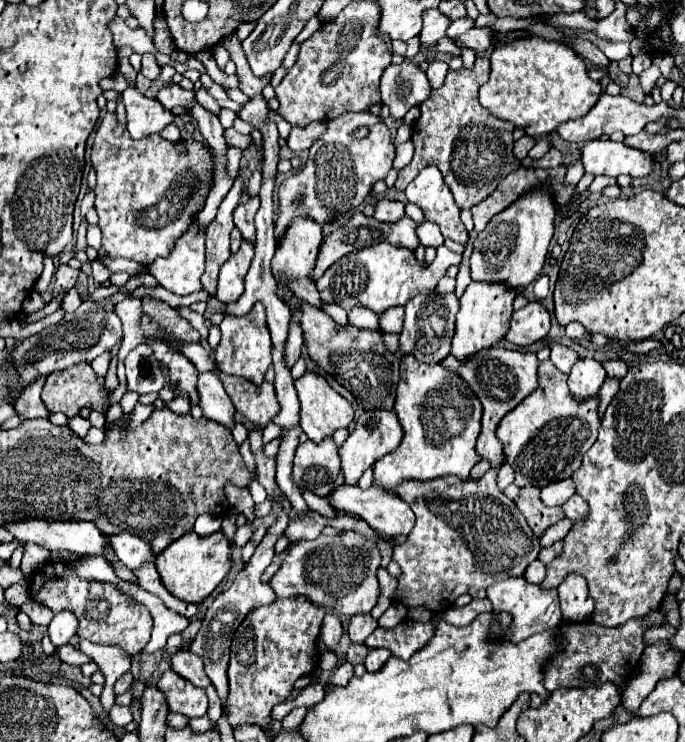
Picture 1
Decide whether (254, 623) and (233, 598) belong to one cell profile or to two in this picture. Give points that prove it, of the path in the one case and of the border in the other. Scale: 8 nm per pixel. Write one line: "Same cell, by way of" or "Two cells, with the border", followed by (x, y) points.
Two cells, with the border (227, 698), (229, 693), (227, 670), (230, 660), (230, 647), (235, 630), (256, 607), (272, 604), (278, 597)

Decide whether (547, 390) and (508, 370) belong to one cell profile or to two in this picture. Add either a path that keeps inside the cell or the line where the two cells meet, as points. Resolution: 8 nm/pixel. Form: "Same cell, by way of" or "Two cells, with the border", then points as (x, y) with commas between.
Two cells, with the border (505, 458), (503, 443), (496, 435), (497, 426), (508, 413), (511, 413), (511, 410), (514, 410), (527, 396), (530, 396), (537, 389), (540, 362)

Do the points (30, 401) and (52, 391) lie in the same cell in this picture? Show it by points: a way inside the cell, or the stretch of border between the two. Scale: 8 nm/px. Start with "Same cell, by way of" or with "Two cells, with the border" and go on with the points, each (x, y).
Two cells, with the border (46, 377), (43, 389), (41, 390), (40, 399), (41, 402), (43, 402), (44, 407), (48, 410), (48, 413)

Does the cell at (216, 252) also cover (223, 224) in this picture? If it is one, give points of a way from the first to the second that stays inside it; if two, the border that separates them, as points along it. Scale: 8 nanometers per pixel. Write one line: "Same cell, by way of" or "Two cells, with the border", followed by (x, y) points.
Same cell, by way of (221, 239)

